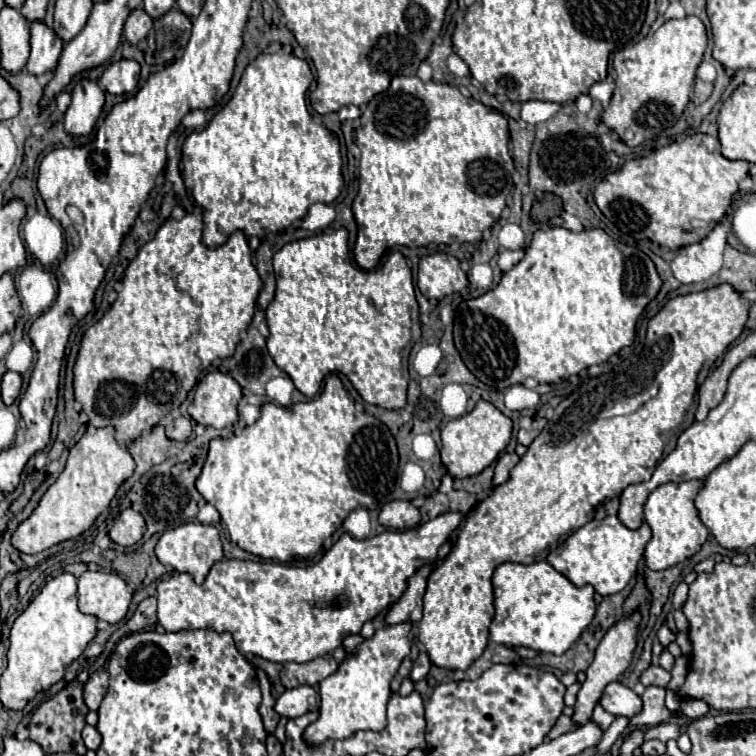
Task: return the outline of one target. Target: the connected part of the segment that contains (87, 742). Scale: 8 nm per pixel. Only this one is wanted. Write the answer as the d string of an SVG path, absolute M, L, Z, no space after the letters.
M84 726L82 740L84 740L84 746L88 750L96 750L100 746L100 742L102 742L102 738L100 738L100 734L98 734L98 730L94 726Z

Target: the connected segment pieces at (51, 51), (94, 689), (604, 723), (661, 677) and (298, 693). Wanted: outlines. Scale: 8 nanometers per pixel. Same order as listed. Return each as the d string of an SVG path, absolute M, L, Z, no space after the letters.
M44 20L32 22L30 34L32 34L32 38L30 38L32 50L30 50L26 70L34 76L40 76L58 64L64 42L62 42L62 38L56 38L56 32L52 30L52 26L46 26Z
M96 670L90 674L88 682L84 684L84 702L90 710L98 710L104 694L108 690L108 672L106 670Z
M600 704L594 708L594 716L592 716L592 720L600 726L600 730L608 730L608 726L612 724L612 720L614 720L616 716L614 714L610 714L610 712L606 712Z
M650 666L650 668L642 674L640 682L642 682L644 686L660 686L660 688L666 688L668 682L670 682L670 672L666 672L666 670L660 668L660 666Z
M298 686L298 688L292 688L292 690L286 690L278 700L276 700L276 706L274 710L280 714L280 716L286 716L286 718L298 718L310 710L314 710L316 706L310 704L310 698L316 698L318 702L318 694L314 692L312 686Z

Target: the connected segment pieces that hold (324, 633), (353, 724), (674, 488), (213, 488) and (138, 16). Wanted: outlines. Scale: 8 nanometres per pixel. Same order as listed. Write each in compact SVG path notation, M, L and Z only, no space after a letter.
M444 512L432 520L428 520L426 524L420 524L412 530L406 531L392 531L386 530L378 536L372 536L372 538L354 538L350 534L342 534L338 538L338 542L316 562L316 564L308 564L308 566L288 566L288 564L278 564L278 562L252 562L250 560L220 560L216 562L212 568L210 568L210 574L206 576L204 584L194 584L192 576L190 574L174 574L166 580L162 580L157 586L157 621L162 624L168 632L178 632L178 630L188 630L188 628L206 628L206 630L216 630L216 632L230 632L234 642L236 642L236 648L242 652L242 654L256 654L260 658L268 658L272 662L280 662L280 664L286 664L286 662L310 662L318 656L324 656L324 654L332 654L338 646L342 646L342 638L346 634L358 634L362 630L362 624L366 620L372 620L378 612L390 608L402 594L404 590L408 588L408 578L412 578L412 574L416 574L416 570L420 570L420 566L426 566L430 562L436 560L436 554L440 550L442 544L446 544L452 536L454 530L458 530L464 522L464 514L462 512Z
M412 624L378 628L372 638L358 646L358 656L348 656L334 674L320 682L320 718L304 730L304 742L310 748L326 740L346 740L360 730L380 732L388 724L386 704L392 696L390 682L398 666L410 654Z
M688 480L688 482L668 482L658 486L644 504L644 520L652 528L652 538L646 544L646 566L652 570L664 570L674 564L692 558L708 538L708 528L700 522L698 512L694 508L694 498L704 486L704 480Z
M330 374L326 378L324 388L318 394L318 398L314 398L310 402L298 402L298 404L292 404L292 406L278 406L274 402L266 402L260 408L260 418L252 426L246 426L242 430L242 434L236 434L232 438L216 438L216 440L212 440L210 448L208 448L206 462L204 462L202 472L200 472L198 480L196 480L196 488L206 498L206 502L212 504L220 512L222 524L226 526L230 538L242 550L246 550L246 552L250 552L254 556L260 556L260 558L290 562L294 558L314 558L316 552L322 548L322 542L326 538L330 538L342 526L344 518L352 510L356 510L356 508L368 508L368 510L372 510L372 508L380 508L386 502L390 502L392 500L390 494L392 494L394 482L396 482L396 470L398 470L398 450L396 450L396 442L394 442L390 430L380 420L376 420L374 416L358 412L354 402L350 400L348 392L344 390L340 378L336 374Z
M136 8L136 10L132 10L132 14L128 16L128 20L124 24L124 38L130 44L138 44L142 38L146 38L150 28L152 28L152 18L148 18L148 14L144 14L144 8Z

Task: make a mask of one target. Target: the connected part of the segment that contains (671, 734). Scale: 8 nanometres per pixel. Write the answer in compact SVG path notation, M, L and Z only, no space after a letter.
M662 722L662 724L650 726L650 728L646 730L644 740L650 740L650 738L662 738L664 742L668 742L670 738L678 738L678 736L680 736L680 726L678 726L678 724Z

